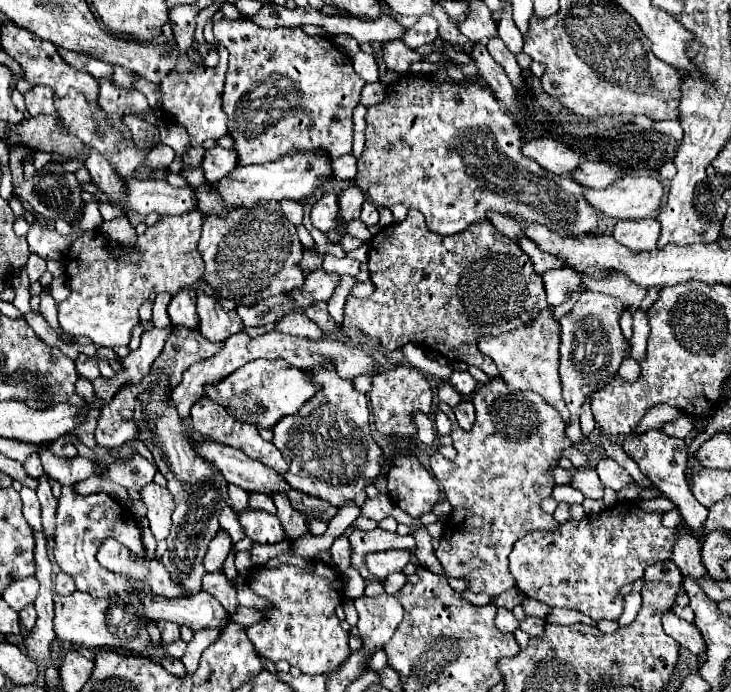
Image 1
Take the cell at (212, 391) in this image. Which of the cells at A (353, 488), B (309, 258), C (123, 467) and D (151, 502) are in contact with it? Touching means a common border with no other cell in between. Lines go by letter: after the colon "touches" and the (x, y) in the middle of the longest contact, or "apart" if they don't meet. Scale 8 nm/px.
A: touches (306, 401)
B: apart
C: apart
D: apart

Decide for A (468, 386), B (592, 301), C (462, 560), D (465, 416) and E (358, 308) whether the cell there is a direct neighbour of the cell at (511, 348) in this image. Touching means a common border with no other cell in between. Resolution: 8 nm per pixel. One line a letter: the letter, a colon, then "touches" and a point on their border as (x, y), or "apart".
A: apart
B: touches (559, 374)
C: touches (534, 392)
D: apart
E: touches (535, 316)

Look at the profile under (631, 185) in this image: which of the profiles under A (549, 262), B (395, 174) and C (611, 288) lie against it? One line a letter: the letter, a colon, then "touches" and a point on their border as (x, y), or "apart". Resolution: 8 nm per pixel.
A: apart
B: touches (588, 203)
C: apart

